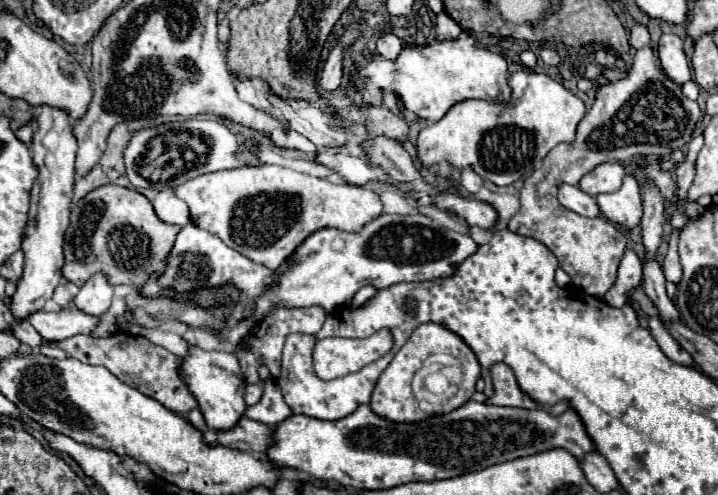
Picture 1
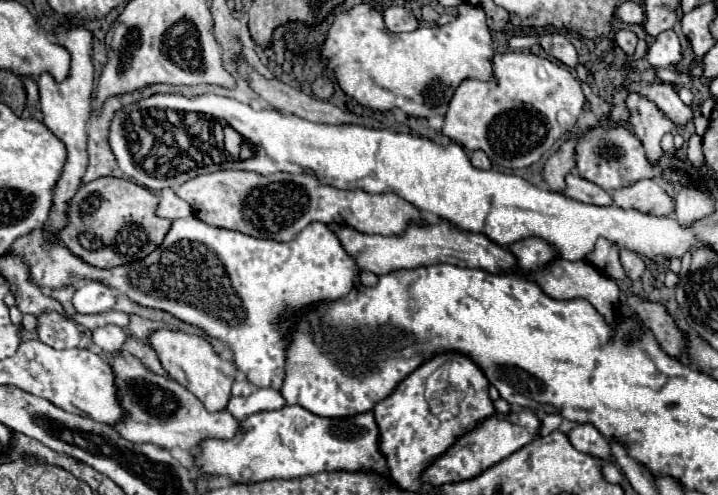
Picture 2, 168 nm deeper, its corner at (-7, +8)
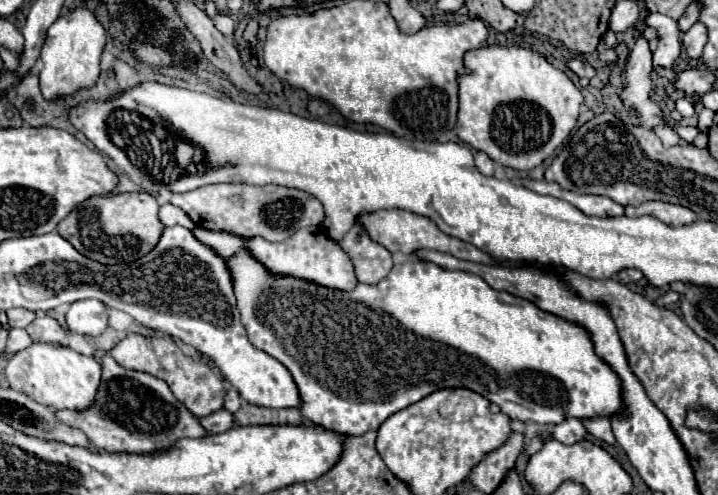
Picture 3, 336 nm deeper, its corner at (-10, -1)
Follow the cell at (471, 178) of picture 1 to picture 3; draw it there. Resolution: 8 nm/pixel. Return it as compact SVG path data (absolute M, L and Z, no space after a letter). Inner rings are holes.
M474 152L474 160L476 160L476 168L478 168L484 176L492 176L492 172L494 172L494 162L490 160L490 156L486 156L484 152Z

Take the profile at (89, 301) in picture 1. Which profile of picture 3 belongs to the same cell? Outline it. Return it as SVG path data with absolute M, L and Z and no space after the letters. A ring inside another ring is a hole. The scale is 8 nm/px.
M78 300L66 314L70 332L98 336L108 328L108 308L100 300Z

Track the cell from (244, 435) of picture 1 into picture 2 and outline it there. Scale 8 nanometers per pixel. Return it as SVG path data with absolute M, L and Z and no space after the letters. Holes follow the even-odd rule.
M117 325L99 327L93 331L93 343L105 353L113 375L115 375L115 387L117 387L117 401L125 411L125 417L111 427L127 441L131 443L153 443L163 449L181 447L187 451L195 451L201 439L207 437L219 437L219 439L231 439L235 435L239 421L231 419L227 411L211 413L199 403L199 399L181 387L177 381L167 379L163 375L153 373L147 369L141 359L133 357L131 353L123 351L123 331Z

